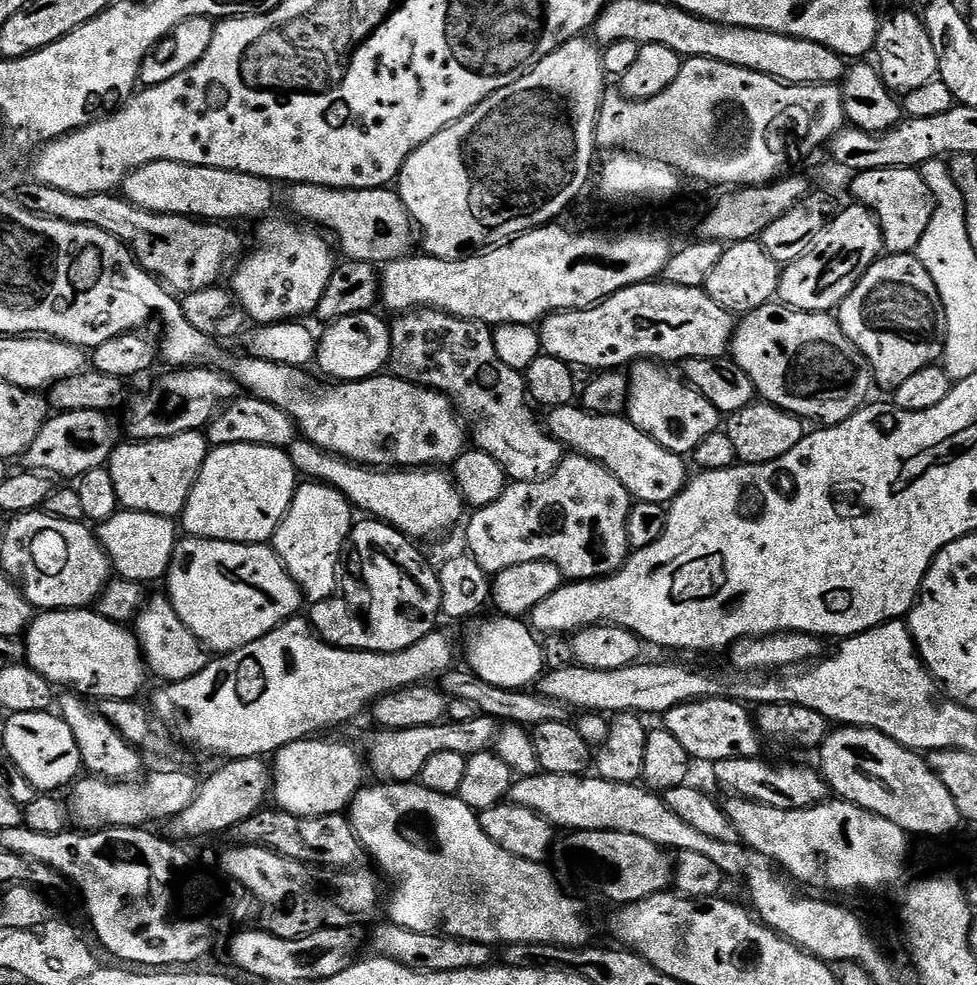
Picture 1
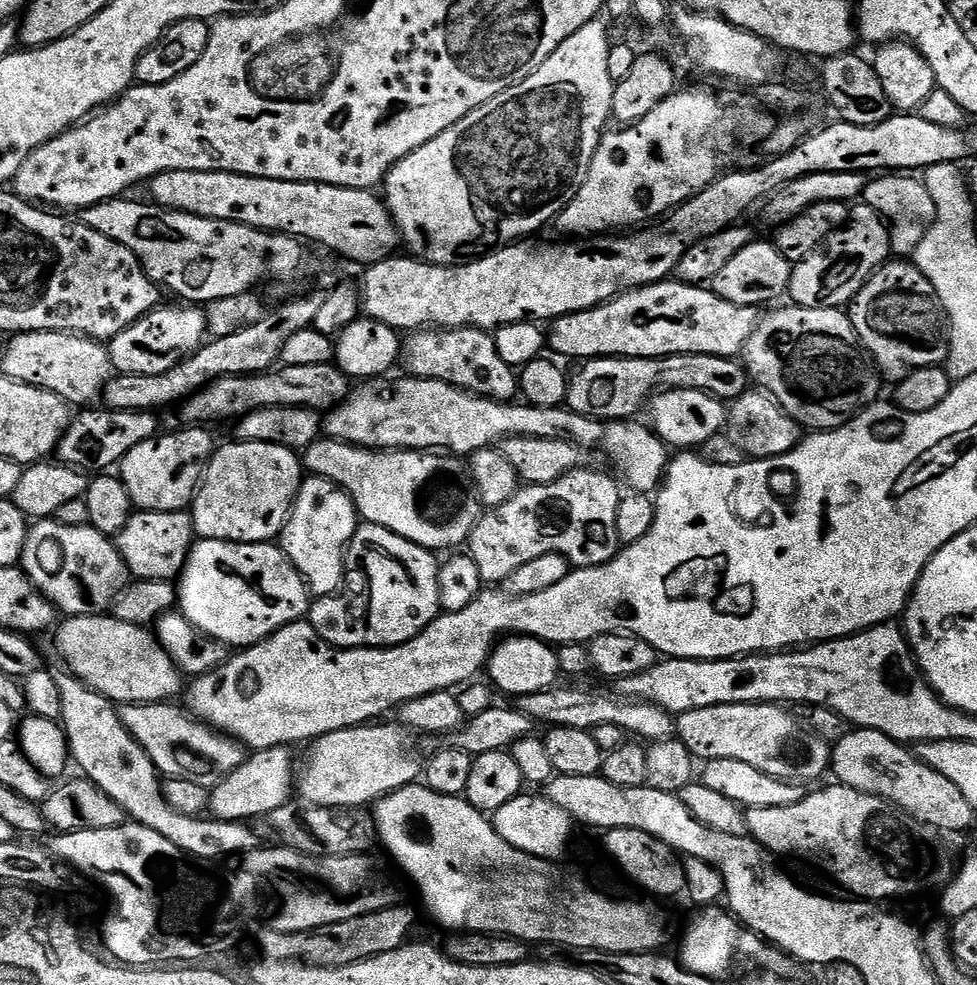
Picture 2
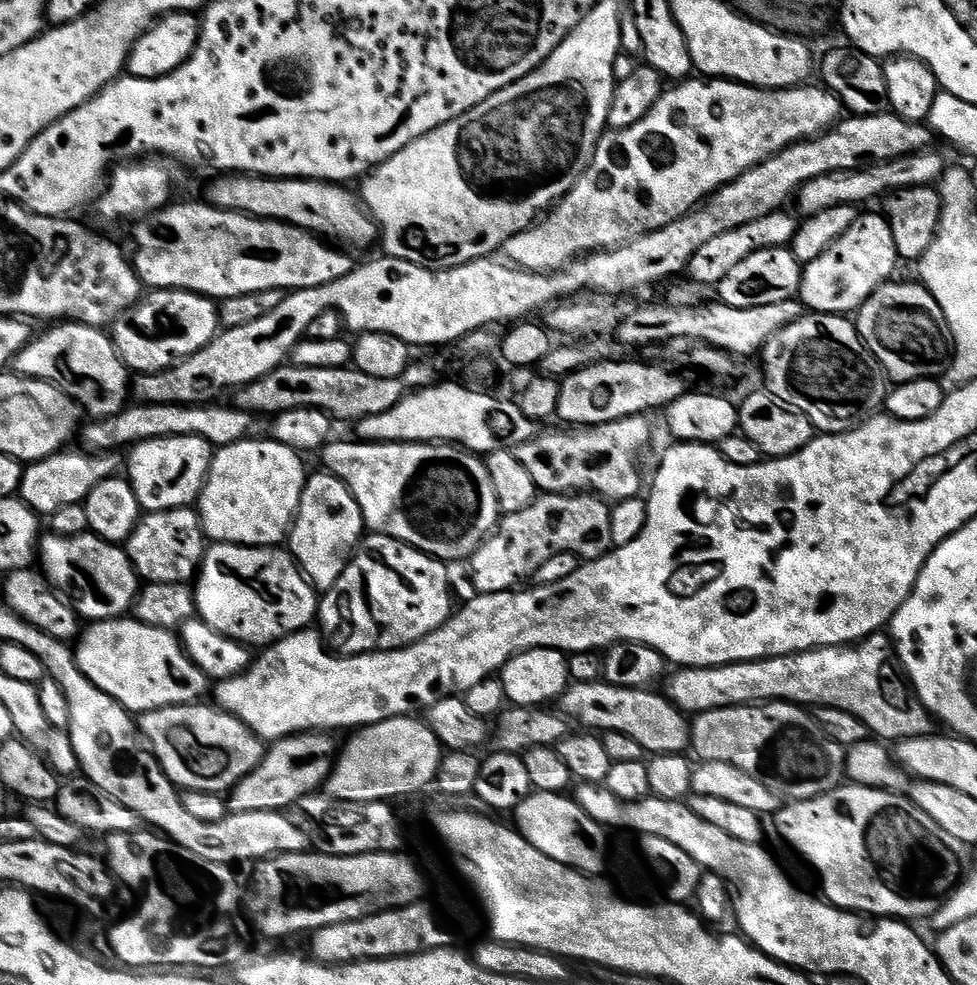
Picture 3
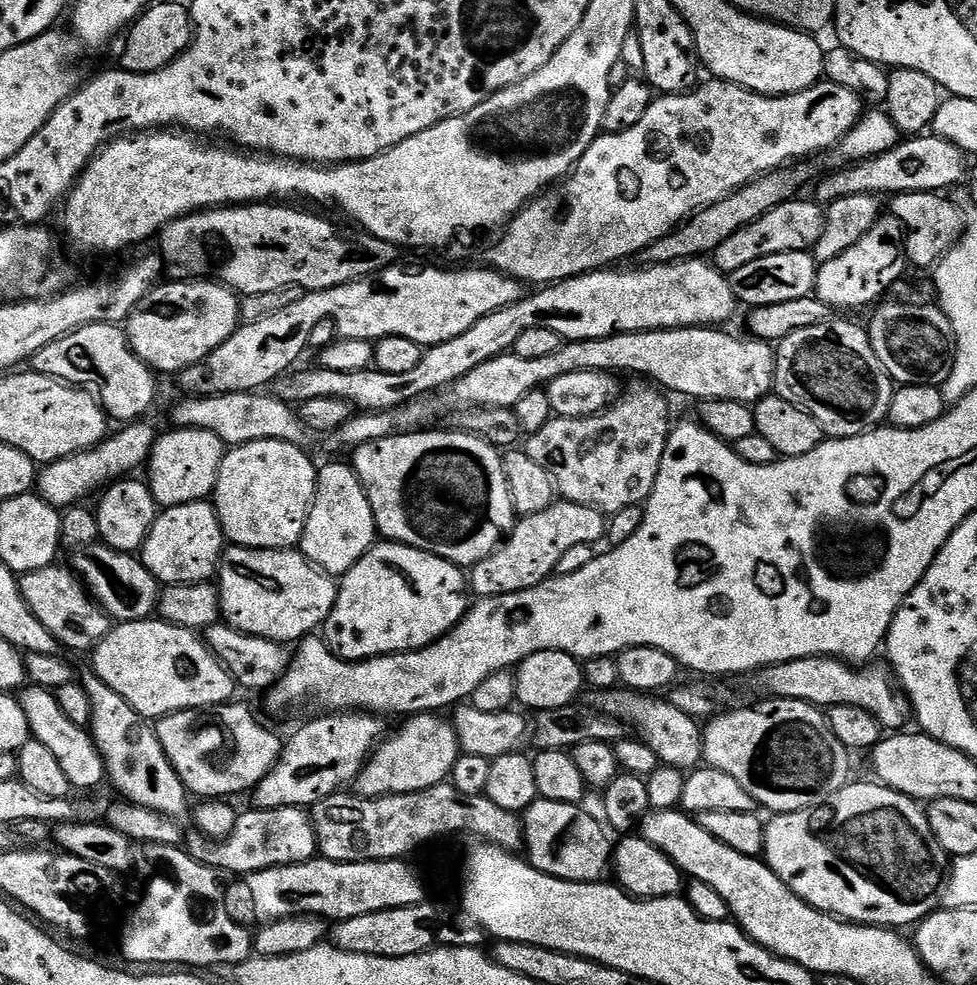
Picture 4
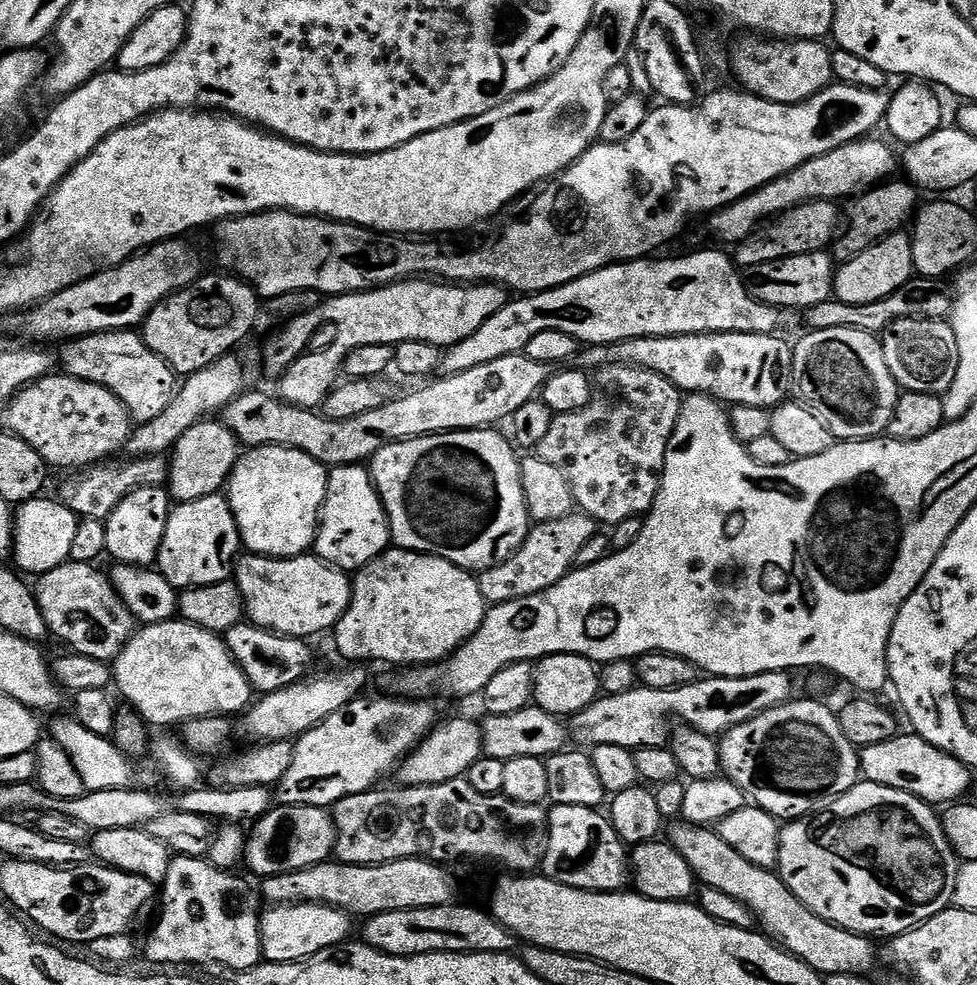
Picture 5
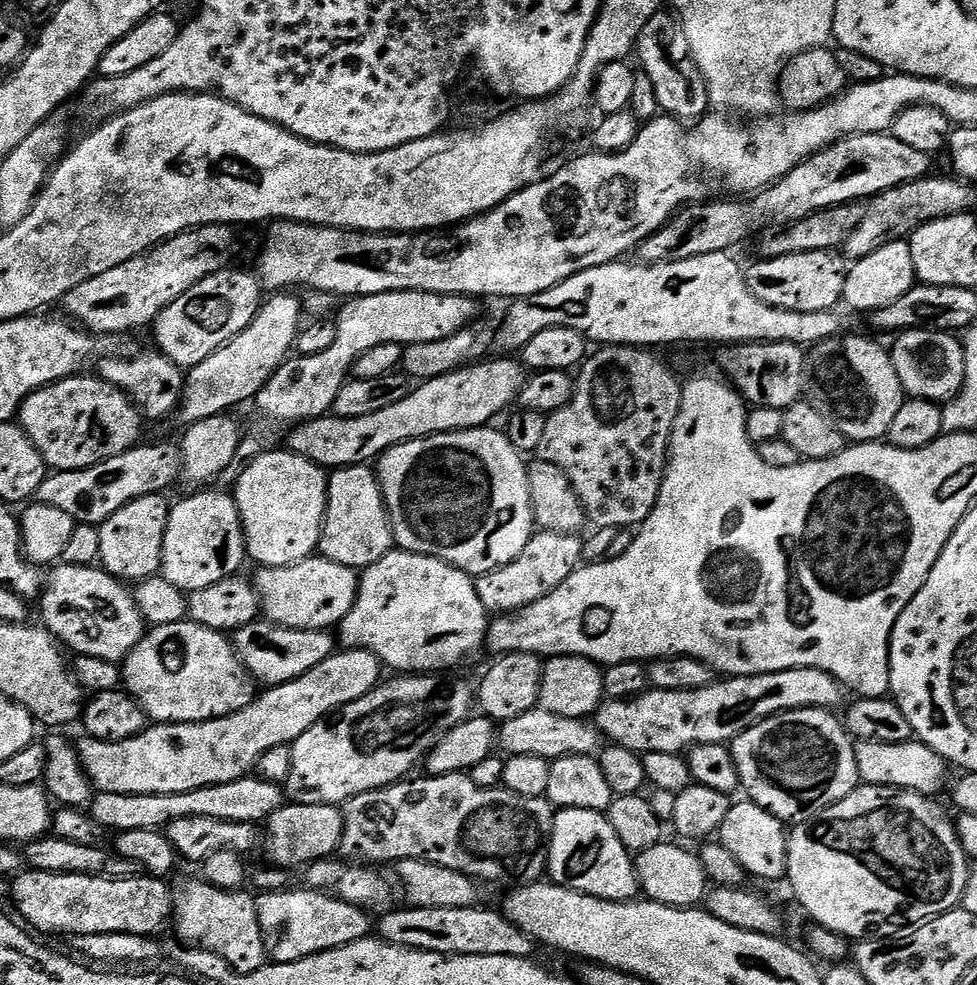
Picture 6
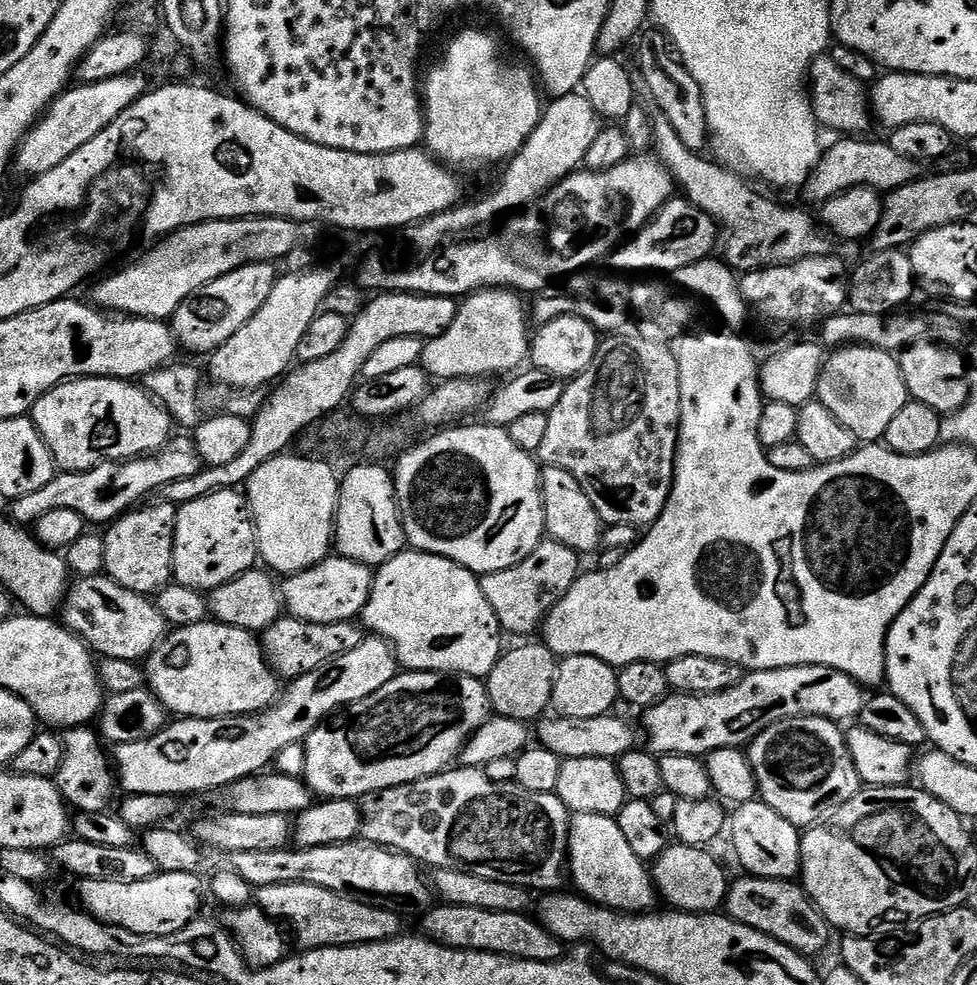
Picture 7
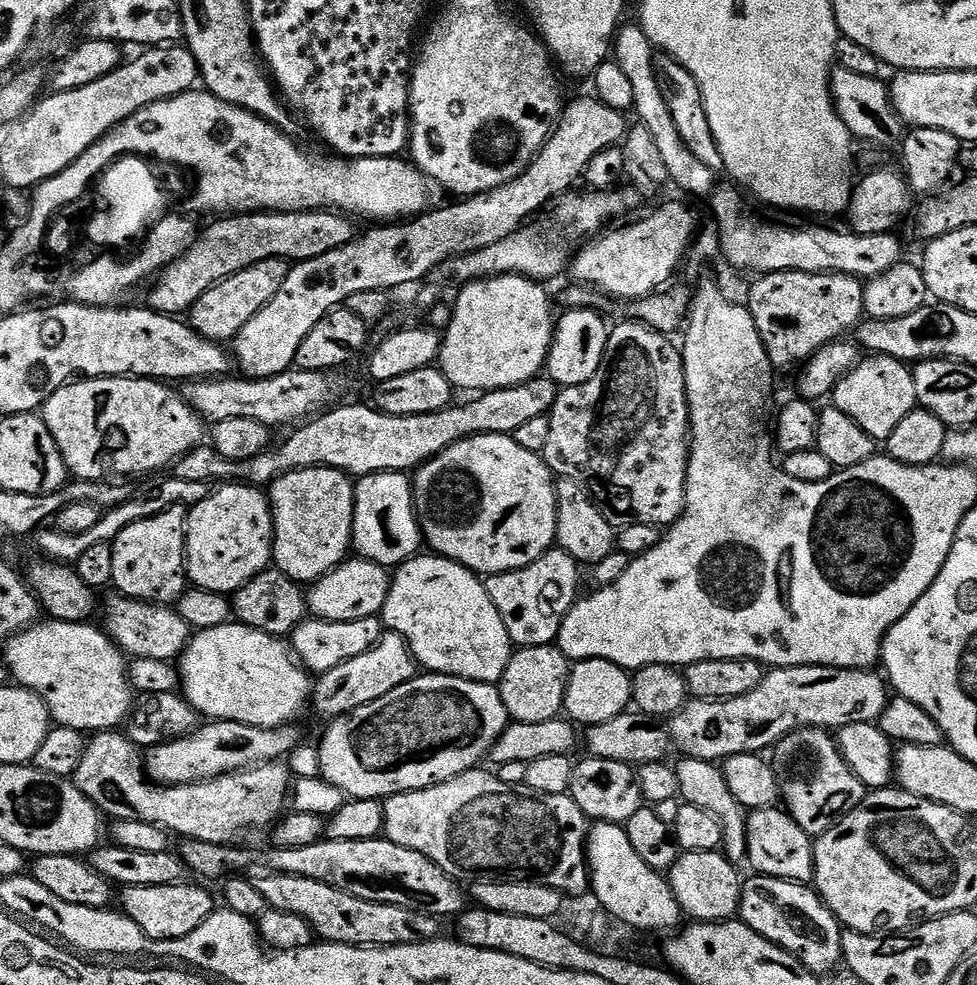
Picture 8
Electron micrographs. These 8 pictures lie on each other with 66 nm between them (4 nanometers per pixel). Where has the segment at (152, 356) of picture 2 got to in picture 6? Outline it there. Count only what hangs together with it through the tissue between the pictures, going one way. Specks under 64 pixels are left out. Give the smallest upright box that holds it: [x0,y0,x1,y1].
[154,266,262,370]

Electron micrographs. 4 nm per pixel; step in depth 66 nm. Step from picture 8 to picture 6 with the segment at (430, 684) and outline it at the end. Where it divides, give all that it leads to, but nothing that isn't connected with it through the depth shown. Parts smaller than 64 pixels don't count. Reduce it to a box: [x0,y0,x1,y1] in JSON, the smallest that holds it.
[286,674,474,806]

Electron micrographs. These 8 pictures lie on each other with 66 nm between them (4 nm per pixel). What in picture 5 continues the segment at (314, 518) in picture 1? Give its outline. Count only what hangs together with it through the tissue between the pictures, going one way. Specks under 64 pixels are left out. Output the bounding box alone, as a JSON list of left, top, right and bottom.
[315,464,389,574]

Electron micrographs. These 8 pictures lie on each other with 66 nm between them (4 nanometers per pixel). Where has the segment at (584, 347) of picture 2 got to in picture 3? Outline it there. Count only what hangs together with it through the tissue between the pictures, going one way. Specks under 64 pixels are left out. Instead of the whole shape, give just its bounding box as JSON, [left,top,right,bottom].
[618,299,806,358]

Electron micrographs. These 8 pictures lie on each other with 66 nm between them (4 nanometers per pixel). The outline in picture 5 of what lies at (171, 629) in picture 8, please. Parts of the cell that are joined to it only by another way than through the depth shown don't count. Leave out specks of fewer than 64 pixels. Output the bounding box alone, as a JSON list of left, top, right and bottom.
[34,562,134,661]

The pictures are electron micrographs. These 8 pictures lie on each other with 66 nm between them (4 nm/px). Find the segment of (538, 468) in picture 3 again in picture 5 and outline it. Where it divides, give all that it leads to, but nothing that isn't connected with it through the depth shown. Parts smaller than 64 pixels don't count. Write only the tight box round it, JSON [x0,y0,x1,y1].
[534,364,682,526]

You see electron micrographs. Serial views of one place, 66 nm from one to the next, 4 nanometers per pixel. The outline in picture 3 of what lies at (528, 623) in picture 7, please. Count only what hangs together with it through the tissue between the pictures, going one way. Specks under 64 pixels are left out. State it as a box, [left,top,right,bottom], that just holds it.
[470,494,614,594]

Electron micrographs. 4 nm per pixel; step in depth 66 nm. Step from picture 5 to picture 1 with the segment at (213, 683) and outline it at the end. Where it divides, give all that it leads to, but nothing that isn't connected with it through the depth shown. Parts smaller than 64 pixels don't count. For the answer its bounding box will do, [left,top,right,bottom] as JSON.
[22,607,144,700]

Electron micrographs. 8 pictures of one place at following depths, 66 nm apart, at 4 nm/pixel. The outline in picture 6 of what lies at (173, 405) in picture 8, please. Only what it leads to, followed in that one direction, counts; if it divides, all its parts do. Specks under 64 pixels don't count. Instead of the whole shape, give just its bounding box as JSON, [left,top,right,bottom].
[18,374,142,472]

